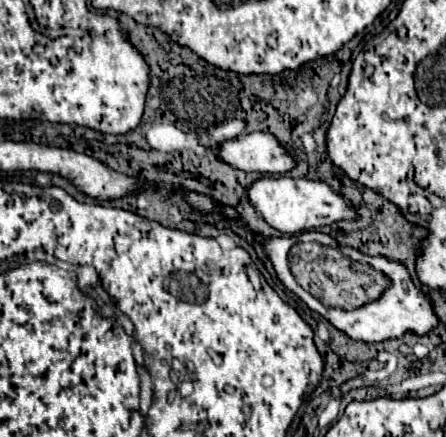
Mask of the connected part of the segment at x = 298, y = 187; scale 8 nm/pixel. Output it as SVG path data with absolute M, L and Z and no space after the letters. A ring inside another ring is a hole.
M258 178L248 190L248 200L256 208L258 214L276 230L284 234L298 234L302 230L312 230L318 226L326 226L344 218L356 218L356 210L344 200L344 196L336 194L328 184L316 180L300 180L300 178Z

